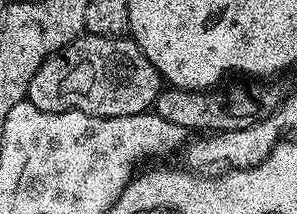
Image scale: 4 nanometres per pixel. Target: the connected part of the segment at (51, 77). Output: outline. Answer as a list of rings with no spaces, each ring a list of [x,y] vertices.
[[[84,33],[65,49],[51,53],[34,71],[26,98],[34,107],[51,113],[85,113],[91,117],[117,117],[149,112],[162,88],[160,72],[142,55],[131,36],[103,37]]]

